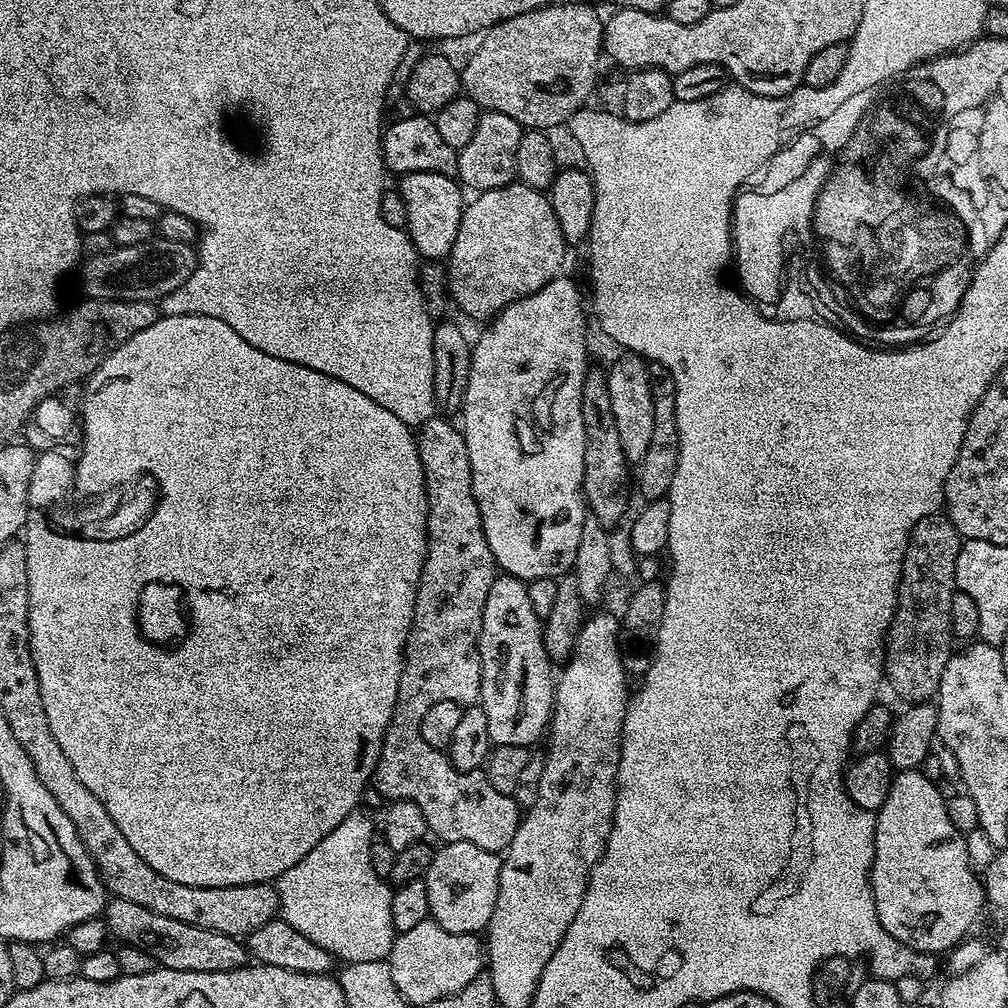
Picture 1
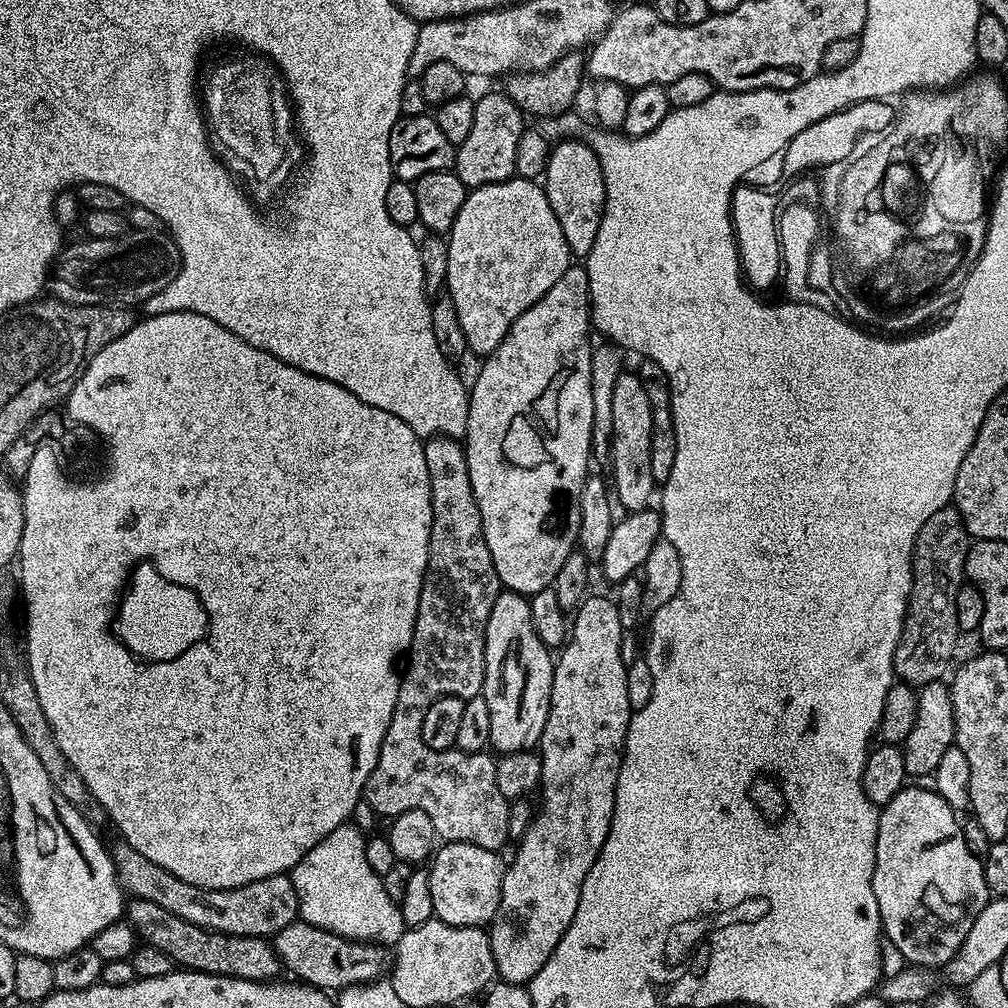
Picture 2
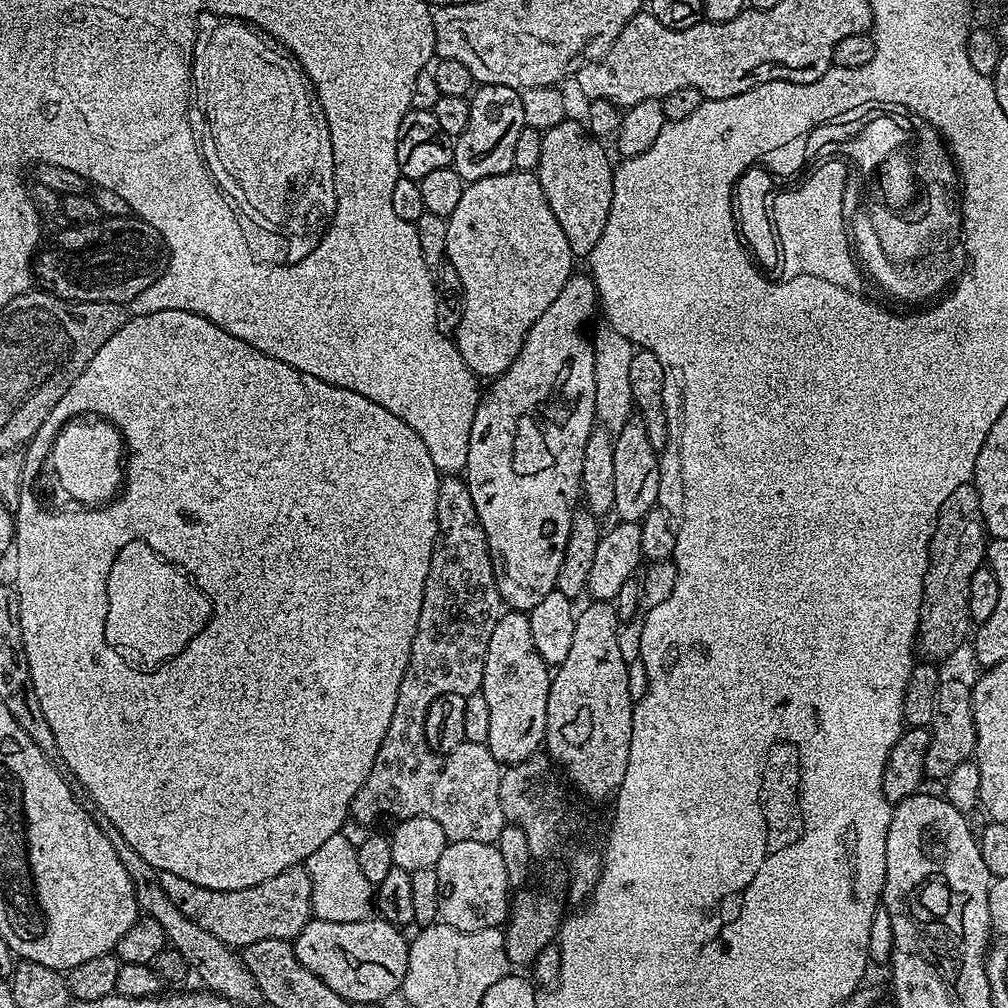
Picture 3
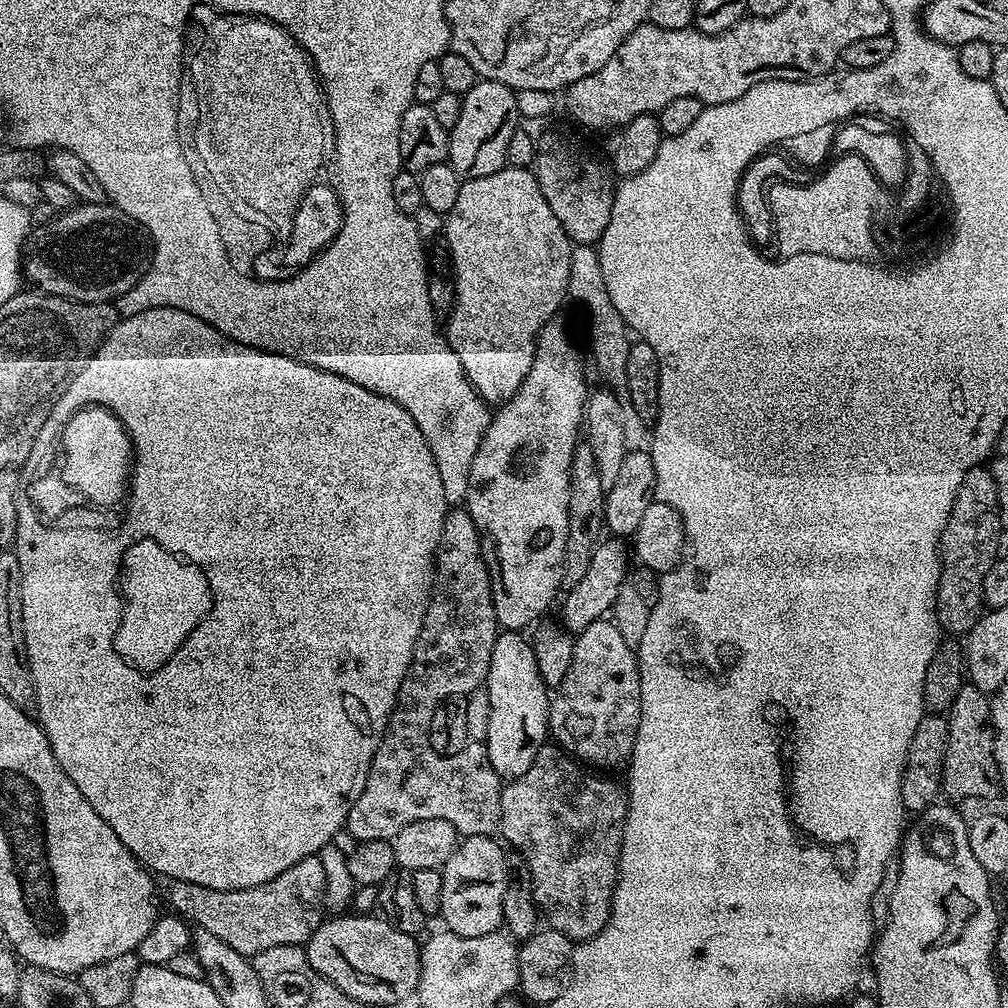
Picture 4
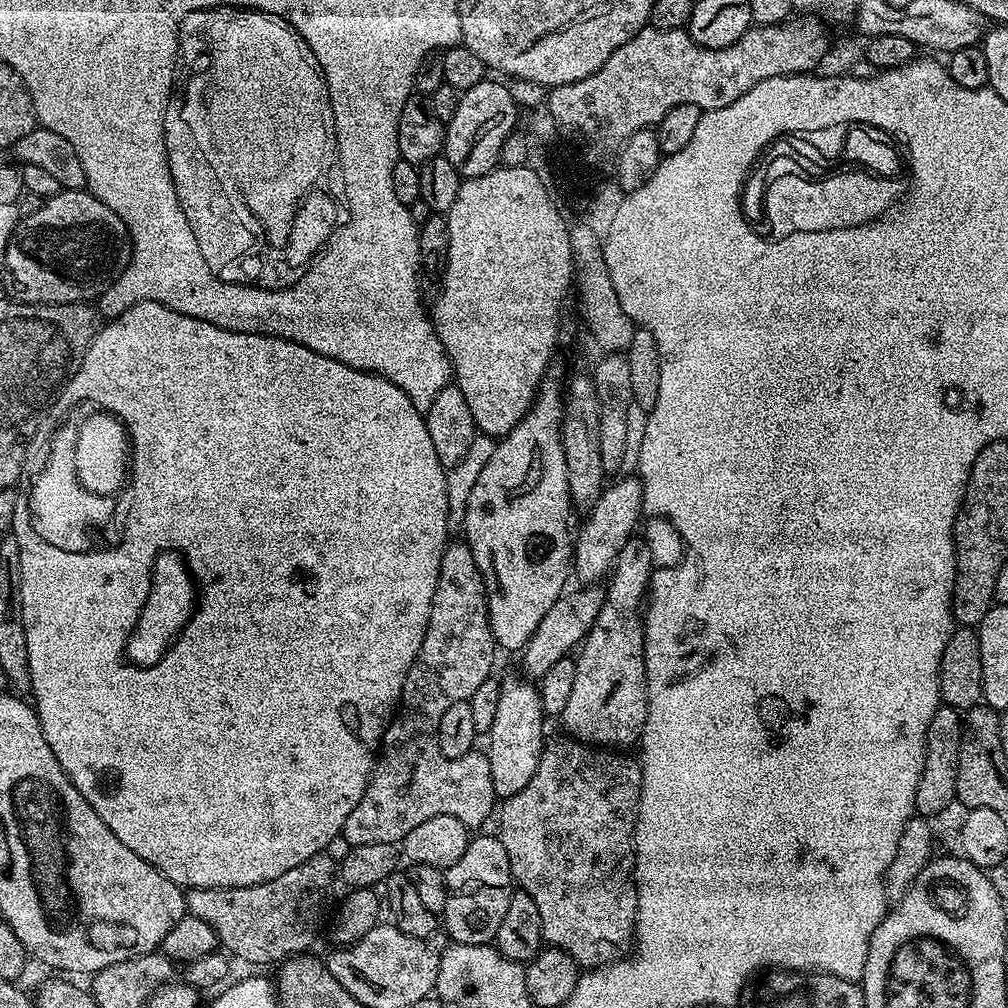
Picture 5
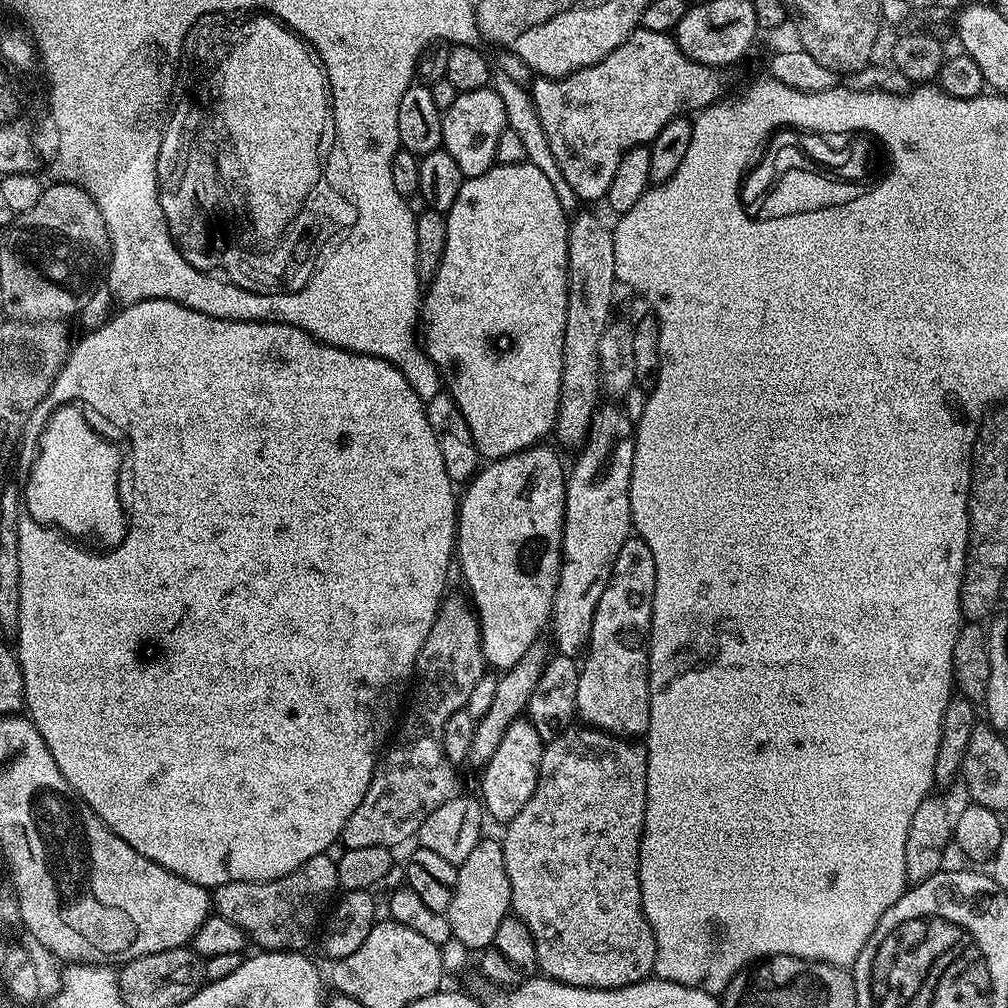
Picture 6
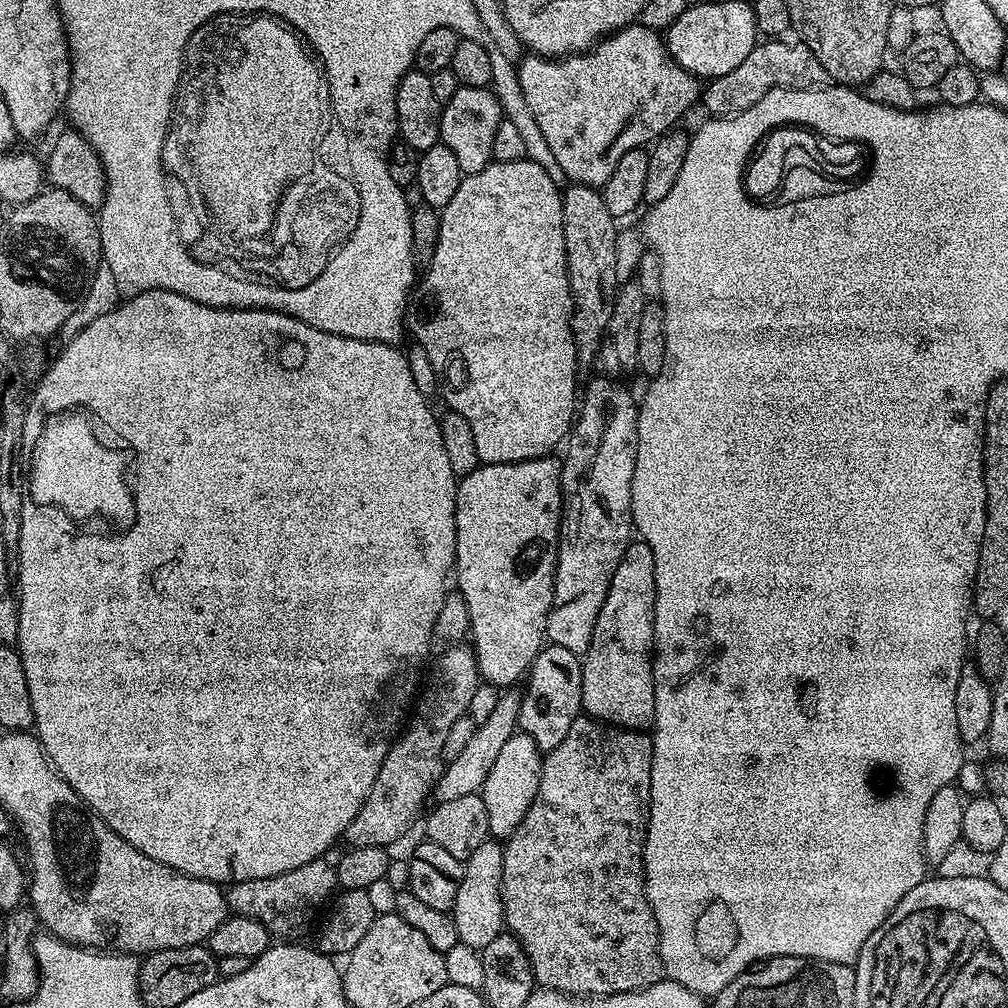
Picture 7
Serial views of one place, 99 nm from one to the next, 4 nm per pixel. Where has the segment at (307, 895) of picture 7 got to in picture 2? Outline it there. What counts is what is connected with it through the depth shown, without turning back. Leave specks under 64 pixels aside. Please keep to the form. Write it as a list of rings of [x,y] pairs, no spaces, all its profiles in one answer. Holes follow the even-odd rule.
[[[117,842],[111,845],[110,851],[118,882],[129,897],[154,902],[154,906],[162,906],[162,910],[170,910],[170,914],[207,932],[272,938],[300,915],[298,894],[292,885],[291,875],[262,878],[237,888],[199,888],[190,886],[190,882],[182,882],[182,878],[174,878],[174,874],[170,874],[170,870],[162,870],[162,866],[154,866],[150,858],[142,858],[142,854],[129,844]]]

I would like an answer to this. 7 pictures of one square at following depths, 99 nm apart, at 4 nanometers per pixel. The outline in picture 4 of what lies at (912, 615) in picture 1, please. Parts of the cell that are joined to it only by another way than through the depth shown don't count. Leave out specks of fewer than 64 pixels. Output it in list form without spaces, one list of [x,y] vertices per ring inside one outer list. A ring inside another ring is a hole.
[[[981,466],[972,468],[962,478],[962,486],[954,494],[954,503],[948,515],[948,521],[944,527],[944,533],[940,536],[940,581],[938,582],[938,594],[936,595],[936,613],[940,619],[940,627],[945,633],[966,634],[976,623],[980,621],[986,605],[982,594],[982,582],[986,578],[986,570],[997,559],[1000,548],[1000,513],[996,509],[996,483],[991,471]]]

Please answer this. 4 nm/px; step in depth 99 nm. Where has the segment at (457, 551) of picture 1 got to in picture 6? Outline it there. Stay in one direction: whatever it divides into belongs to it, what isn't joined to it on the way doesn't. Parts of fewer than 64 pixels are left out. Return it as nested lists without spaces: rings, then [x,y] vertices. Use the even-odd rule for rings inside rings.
[[[451,596],[441,603],[434,626],[430,626],[430,634],[426,634],[426,642],[422,642],[411,685],[412,701],[408,704],[404,721],[403,716],[399,721],[396,741],[394,736],[392,749],[389,752],[387,749],[379,757],[366,798],[358,802],[358,810],[354,810],[346,822],[342,837],[346,848],[382,846],[395,849],[396,844],[403,840],[411,841],[418,826],[422,826],[422,822],[434,814],[442,802],[450,802],[461,795],[457,765],[451,764],[444,756],[440,739],[446,718],[467,709],[478,678],[486,675],[486,661],[475,607],[465,597],[464,601],[460,596]]]

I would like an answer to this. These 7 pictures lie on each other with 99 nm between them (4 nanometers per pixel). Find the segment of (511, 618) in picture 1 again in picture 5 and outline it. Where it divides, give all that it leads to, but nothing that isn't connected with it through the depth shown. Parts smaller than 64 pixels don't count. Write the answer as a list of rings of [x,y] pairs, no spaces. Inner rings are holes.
[[[527,679],[500,680],[498,710],[494,710],[494,726],[486,733],[490,762],[490,778],[494,782],[497,797],[507,798],[523,790],[526,782],[534,778],[534,770],[540,761],[540,751],[545,746],[544,720],[546,713],[540,701],[540,689]]]

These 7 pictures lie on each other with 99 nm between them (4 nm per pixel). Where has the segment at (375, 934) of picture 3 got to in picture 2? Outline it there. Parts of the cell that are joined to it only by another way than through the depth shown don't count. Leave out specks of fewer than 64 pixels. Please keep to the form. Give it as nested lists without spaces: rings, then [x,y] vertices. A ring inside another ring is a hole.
[[[298,918],[290,926],[286,926],[274,937],[274,947],[281,965],[293,972],[297,981],[311,984],[314,988],[325,990],[339,990],[348,988],[352,984],[369,984],[371,980],[381,979],[389,971],[390,956],[383,947],[374,943],[360,943],[356,940],[347,940],[330,930],[320,929],[318,926],[310,925],[306,921]]]

